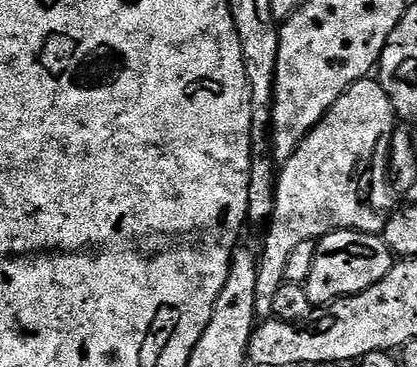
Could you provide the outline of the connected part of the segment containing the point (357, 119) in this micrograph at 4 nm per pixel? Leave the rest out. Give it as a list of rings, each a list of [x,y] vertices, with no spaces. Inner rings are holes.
[[[373,77],[368,79],[360,79],[355,85],[351,85],[343,93],[343,97],[339,97],[339,101],[335,101],[335,105],[331,105],[331,109],[327,109],[327,113],[323,117],[323,121],[319,121],[319,125],[315,125],[315,129],[311,129],[311,133],[307,133],[307,137],[299,145],[299,149],[295,149],[295,153],[291,157],[291,161],[287,161],[279,171],[277,176],[277,200],[275,201],[275,209],[273,210],[273,218],[267,224],[269,232],[265,235],[265,252],[262,250],[259,255],[257,265],[257,284],[255,285],[255,309],[258,316],[269,317],[273,313],[273,302],[275,301],[275,293],[279,293],[281,284],[285,282],[285,266],[287,265],[287,257],[291,257],[291,253],[299,246],[303,245],[303,241],[320,241],[324,235],[330,235],[333,231],[362,231],[363,233],[371,233],[372,235],[380,235],[381,230],[387,225],[389,214],[393,212],[395,206],[395,187],[391,182],[389,174],[389,146],[393,140],[394,131],[398,130],[399,120],[397,114],[393,112],[391,101],[387,97],[387,93],[383,91],[383,85]]]

